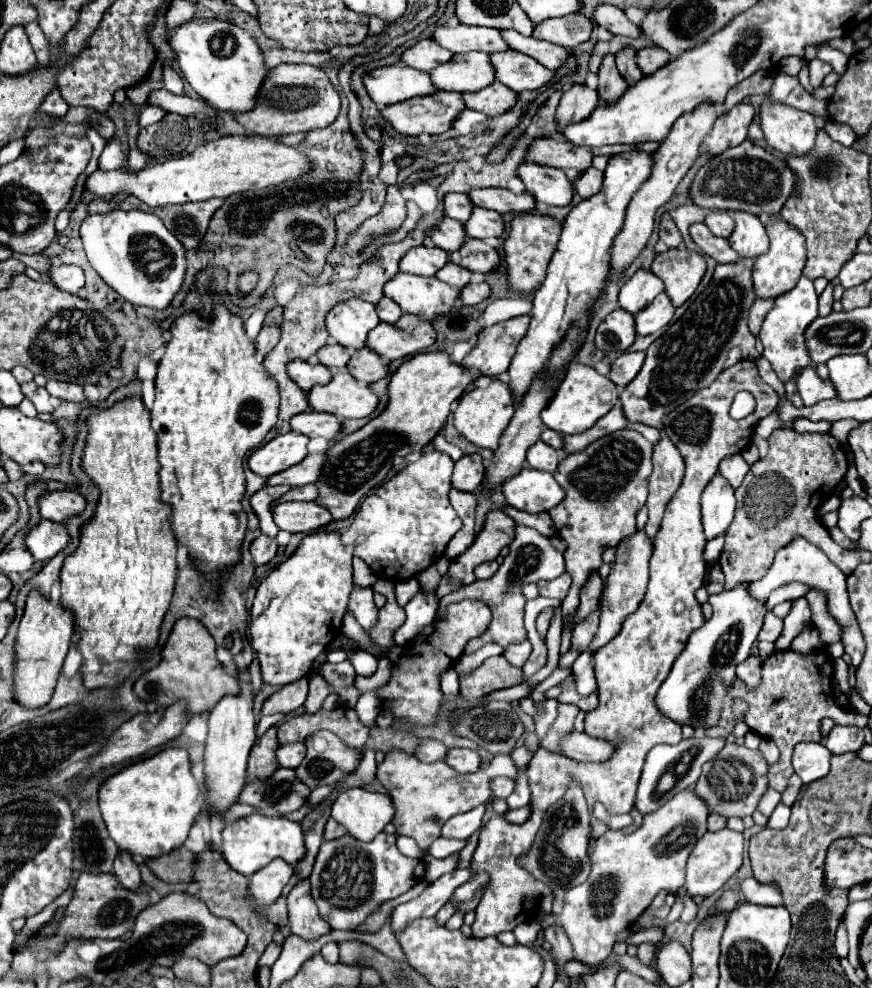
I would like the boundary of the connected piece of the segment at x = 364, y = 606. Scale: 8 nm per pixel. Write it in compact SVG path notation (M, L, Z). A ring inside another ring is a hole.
M354 584L348 600L348 612L358 620L362 628L370 628L372 624L376 624L378 608L372 602L372 588L362 588Z

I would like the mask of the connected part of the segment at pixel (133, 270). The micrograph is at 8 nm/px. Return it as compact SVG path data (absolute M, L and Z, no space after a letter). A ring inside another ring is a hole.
M112 210L108 214L92 214L82 222L80 236L84 242L86 256L92 264L92 268L100 274L100 278L116 292L120 298L134 306L148 306L154 310L164 310L170 306L174 296L180 292L182 282L184 282L184 272L186 272L186 250L184 246L174 238L174 234L168 232L168 228L162 224L162 220L152 214L152 212L142 212L142 210ZM144 236L156 236L164 244L166 250L172 252L172 266L166 268L160 276L148 276L142 268L134 266L132 262L132 242Z

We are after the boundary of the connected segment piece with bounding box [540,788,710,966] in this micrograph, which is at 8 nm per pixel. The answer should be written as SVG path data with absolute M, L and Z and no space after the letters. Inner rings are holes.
M686 788L686 790L680 790L676 796L672 796L672 800L668 800L668 804L664 804L664 808L658 808L656 812L644 816L644 822L636 832L622 834L616 830L608 830L604 836L600 836L592 844L592 850L590 850L592 872L590 872L588 880L580 886L570 888L564 896L562 910L558 914L544 916L540 926L542 928L560 926L566 932L566 936L574 948L576 962L590 964L590 966L602 964L612 954L612 946L614 946L618 932L626 930L652 904L654 896L660 890L674 892L676 888L680 888L684 884L688 854L692 852L696 840L700 840L706 834L708 816L710 816L710 808L706 806L706 802L694 790Z

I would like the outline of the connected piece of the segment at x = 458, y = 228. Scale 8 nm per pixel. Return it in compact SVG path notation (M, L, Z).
M444 218L442 224L434 230L430 230L428 234L434 240L434 244L446 252L454 252L454 250L462 248L462 244L468 240L464 224L458 220L452 220L452 218Z

